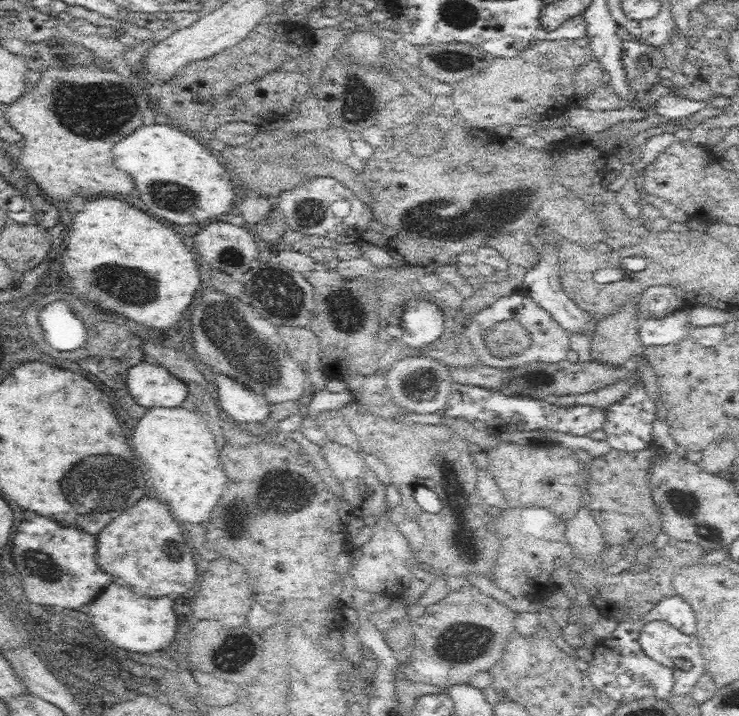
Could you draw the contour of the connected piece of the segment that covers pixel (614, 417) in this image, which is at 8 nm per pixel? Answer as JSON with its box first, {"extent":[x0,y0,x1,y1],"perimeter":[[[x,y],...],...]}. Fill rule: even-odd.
{"extent":[603,386,656,452],"perimeter":[[[630,386],[628,394],[608,407],[608,416],[604,422],[603,431],[606,434],[606,442],[612,449],[620,452],[636,452],[646,450],[653,446],[652,422],[656,418],[654,402],[644,390],[644,386]]]}

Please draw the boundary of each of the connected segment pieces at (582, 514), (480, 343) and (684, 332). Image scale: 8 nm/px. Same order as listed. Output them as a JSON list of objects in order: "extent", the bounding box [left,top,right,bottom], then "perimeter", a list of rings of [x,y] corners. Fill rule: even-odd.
[{"extent":[568,506,603,561],"perimeter":[[[582,506],[572,520],[568,519],[568,544],[575,554],[585,554],[582,557],[593,561],[603,542],[601,530],[586,507]]]},{"extent":[464,294,570,369],"perimeter":[[[514,294],[509,296],[502,296],[497,299],[489,307],[479,311],[473,318],[470,324],[464,326],[464,337],[467,341],[472,342],[474,353],[480,360],[481,364],[490,367],[512,367],[514,369],[518,366],[532,364],[540,360],[545,360],[548,363],[558,362],[566,359],[566,352],[569,348],[570,332],[560,323],[556,322],[549,313],[546,313],[543,308],[540,308],[536,301],[528,294]],[[514,319],[520,325],[526,328],[531,334],[531,345],[516,356],[504,358],[502,356],[492,356],[490,350],[486,350],[486,341],[483,339],[483,332],[489,330],[496,322],[503,320]]]},{"extent":[640,308,690,344],"perimeter":[[[677,308],[661,317],[647,316],[640,324],[640,336],[644,344],[678,344],[689,336],[690,315],[686,310]]]}]

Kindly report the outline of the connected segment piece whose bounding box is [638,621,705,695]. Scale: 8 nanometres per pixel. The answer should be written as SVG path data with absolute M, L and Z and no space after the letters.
M655 621L646 624L640 629L638 643L641 650L648 657L654 659L672 670L674 680L673 694L687 695L695 689L695 685L700 680L699 676L705 671L705 663L701 654L700 644L695 635L682 634L679 630L669 626L663 621Z

